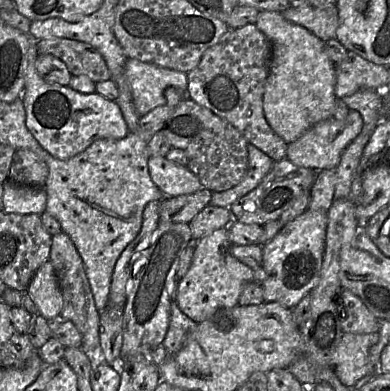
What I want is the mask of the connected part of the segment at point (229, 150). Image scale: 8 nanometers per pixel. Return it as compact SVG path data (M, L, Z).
M185 98L167 120L164 134L171 148L186 153L189 170L212 192L222 192L241 182L248 168L248 141L229 122Z

